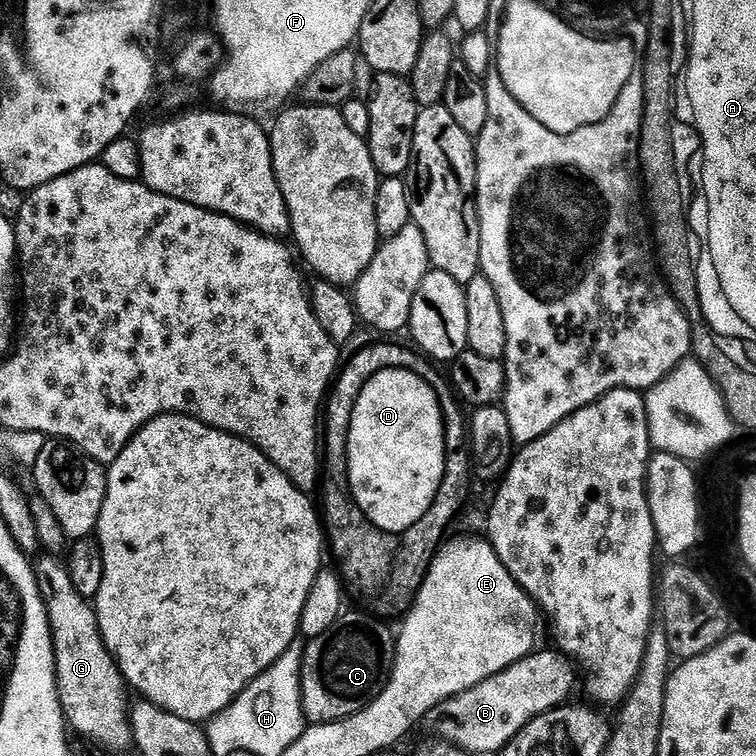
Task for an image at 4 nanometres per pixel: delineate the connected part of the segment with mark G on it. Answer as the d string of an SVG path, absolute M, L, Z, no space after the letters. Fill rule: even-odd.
M41 555L34 567L40 593L48 605L48 620L52 624L56 689L65 721L73 733L78 732L96 744L105 744L108 748L131 745L134 739L128 700L130 692L116 659L104 645L95 607L81 595L61 557Z

